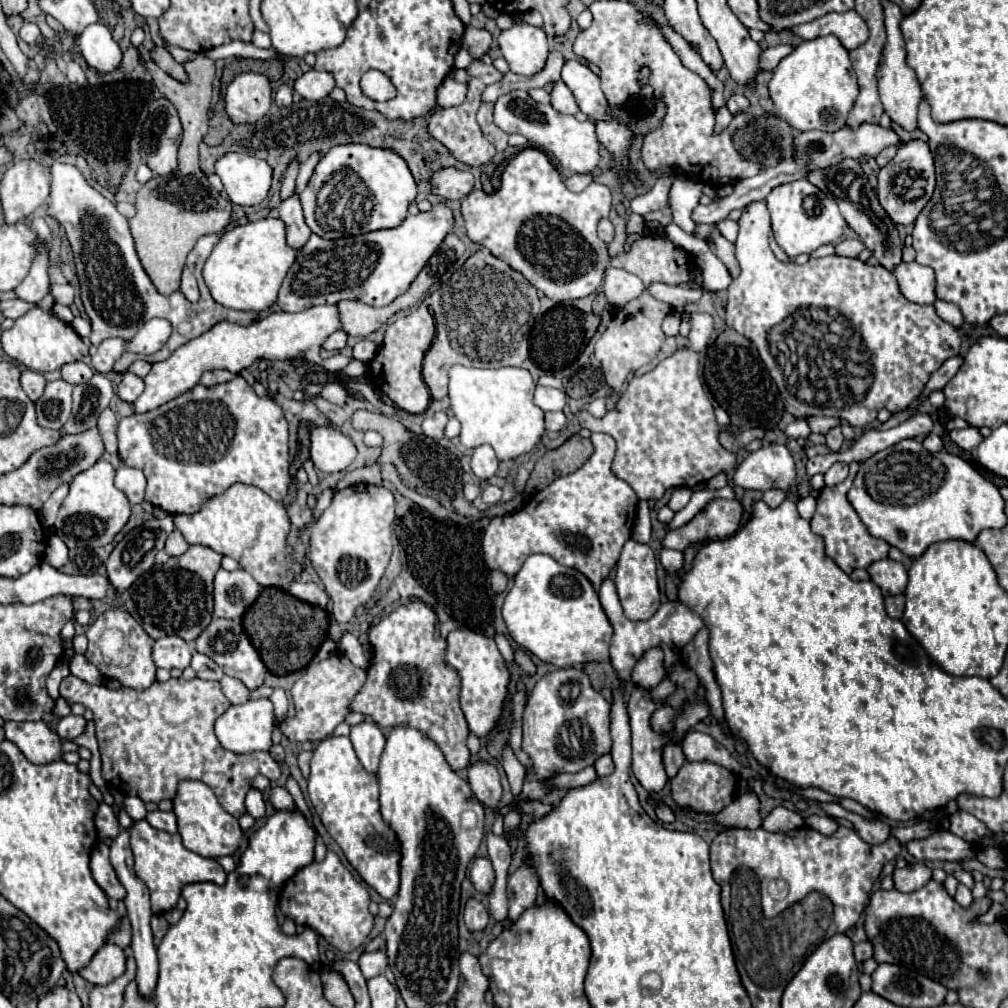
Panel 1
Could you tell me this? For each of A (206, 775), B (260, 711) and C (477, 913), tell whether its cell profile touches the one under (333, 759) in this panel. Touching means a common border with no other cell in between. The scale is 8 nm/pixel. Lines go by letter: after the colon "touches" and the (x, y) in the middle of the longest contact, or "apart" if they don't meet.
A: apart
B: apart
C: apart

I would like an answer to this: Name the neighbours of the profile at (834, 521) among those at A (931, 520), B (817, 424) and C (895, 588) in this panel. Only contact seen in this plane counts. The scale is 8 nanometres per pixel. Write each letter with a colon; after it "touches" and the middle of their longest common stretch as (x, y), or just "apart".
A: touches (860, 518)
B: apart
C: touches (877, 560)

